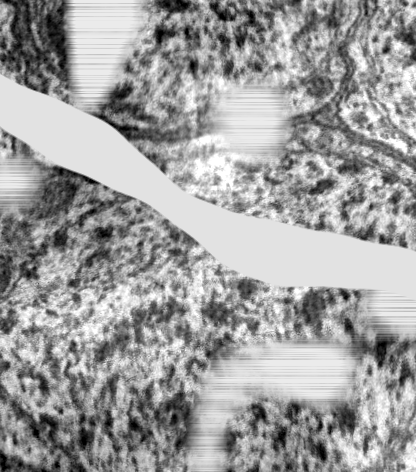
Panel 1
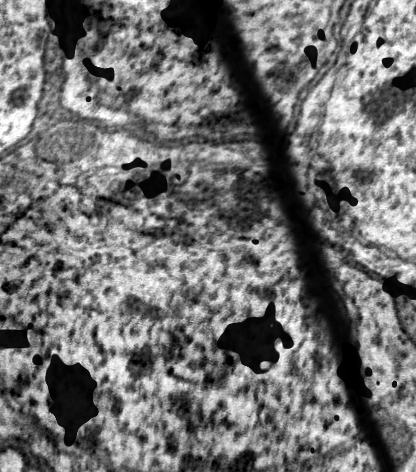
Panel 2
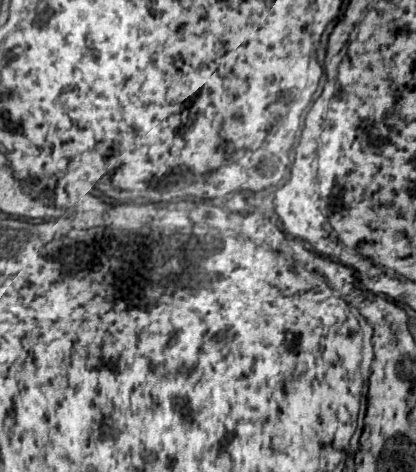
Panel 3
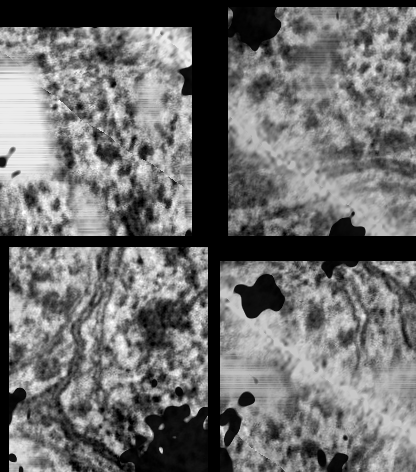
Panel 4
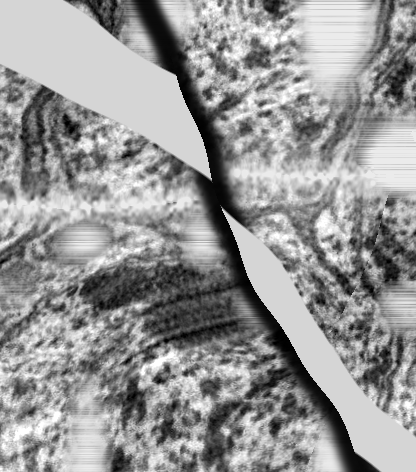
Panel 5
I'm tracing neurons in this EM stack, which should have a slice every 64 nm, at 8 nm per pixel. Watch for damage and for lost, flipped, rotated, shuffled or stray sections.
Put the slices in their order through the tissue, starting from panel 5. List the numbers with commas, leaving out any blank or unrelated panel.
5, 3, 2, 4, 1

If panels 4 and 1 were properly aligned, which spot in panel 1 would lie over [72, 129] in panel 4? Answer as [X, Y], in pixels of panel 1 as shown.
[108, 316]

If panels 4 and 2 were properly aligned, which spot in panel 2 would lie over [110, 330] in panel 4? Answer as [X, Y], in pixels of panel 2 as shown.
[335, 105]

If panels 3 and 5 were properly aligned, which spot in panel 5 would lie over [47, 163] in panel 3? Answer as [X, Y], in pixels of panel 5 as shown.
[101, 175]

